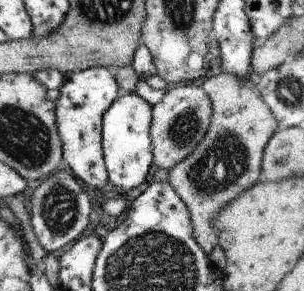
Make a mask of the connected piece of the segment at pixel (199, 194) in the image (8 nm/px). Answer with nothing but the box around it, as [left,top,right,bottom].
[168,72,278,254]

